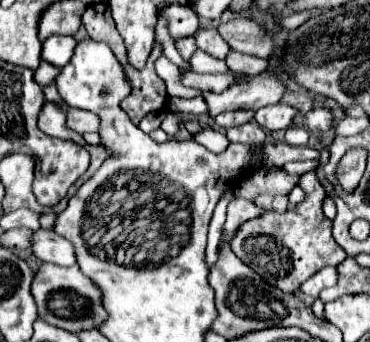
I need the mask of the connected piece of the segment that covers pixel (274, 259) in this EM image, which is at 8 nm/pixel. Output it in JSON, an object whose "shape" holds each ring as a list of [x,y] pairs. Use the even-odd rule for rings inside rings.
{"shape":[[[311,170],[299,180],[307,190],[305,202],[285,210],[283,214],[265,214],[245,222],[239,228],[239,234],[233,238],[233,252],[251,266],[265,282],[275,284],[279,290],[293,294],[307,278],[319,272],[325,266],[339,266],[347,254],[331,236],[331,220],[323,216],[321,202],[327,196],[323,184],[317,178],[317,172]]]}

